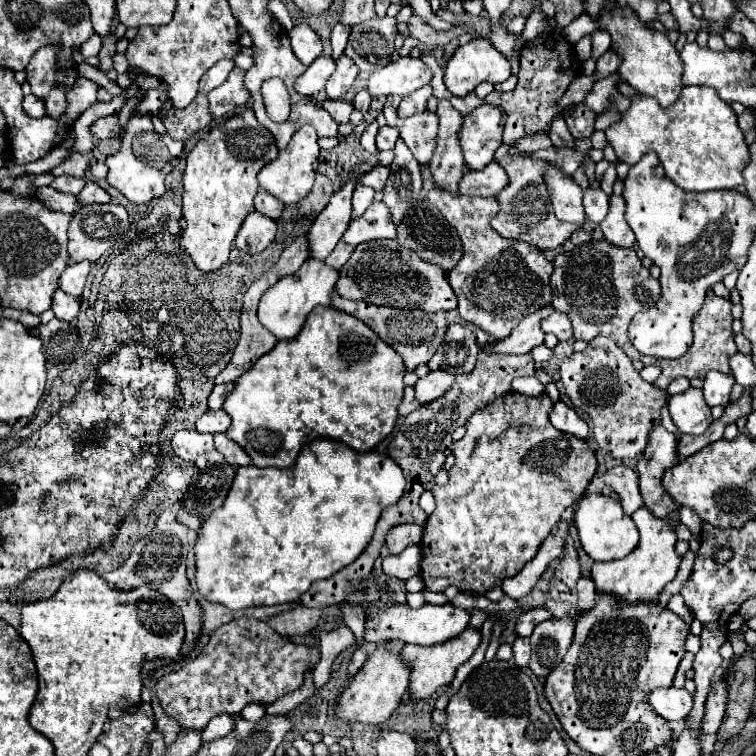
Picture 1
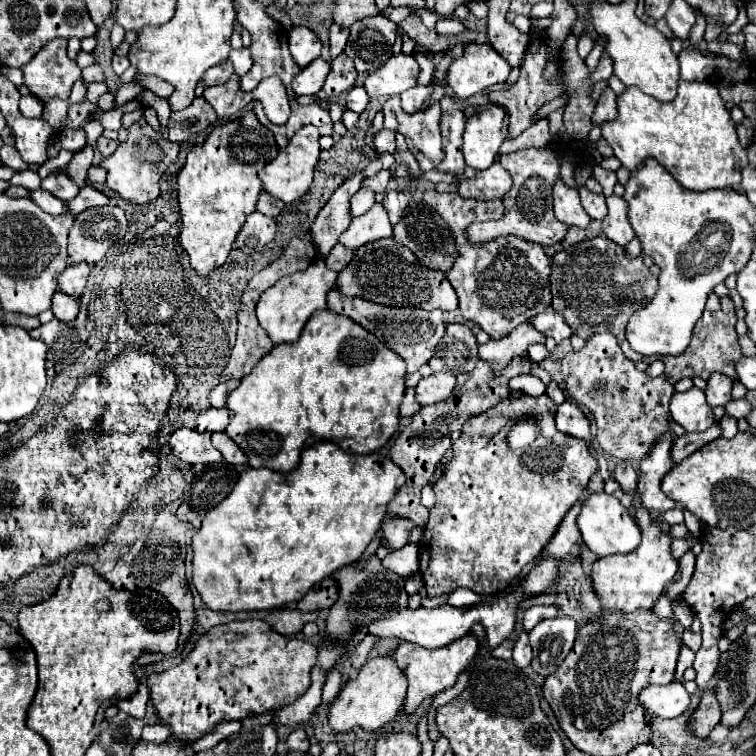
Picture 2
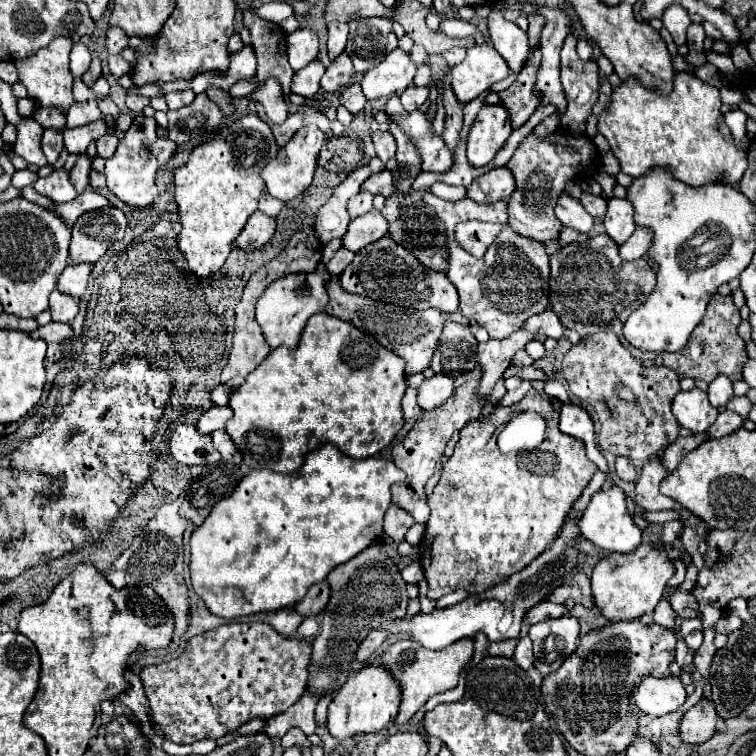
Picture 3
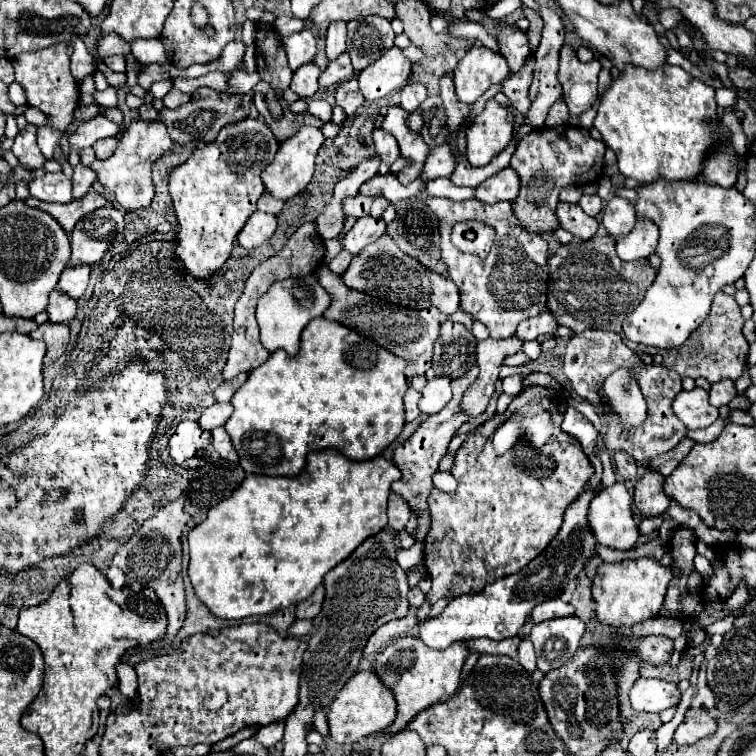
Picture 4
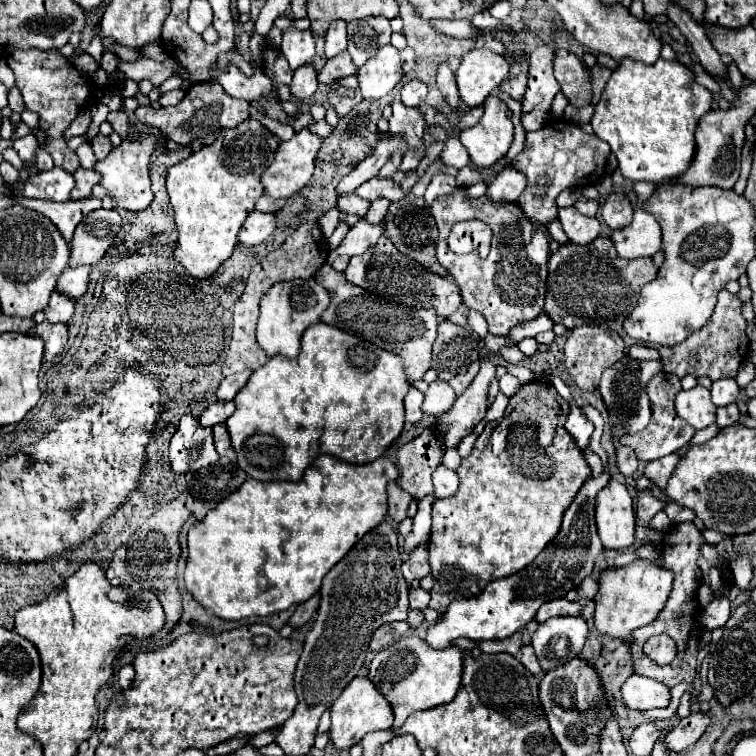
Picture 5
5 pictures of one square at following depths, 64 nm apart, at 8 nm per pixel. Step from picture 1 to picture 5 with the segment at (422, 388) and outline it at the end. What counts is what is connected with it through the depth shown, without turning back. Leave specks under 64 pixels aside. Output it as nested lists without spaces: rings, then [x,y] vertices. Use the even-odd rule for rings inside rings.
[[[436,380],[424,392],[422,412],[430,414],[430,416],[442,416],[452,408],[454,400],[456,400],[456,394],[450,388],[450,384],[444,382],[444,380]]]

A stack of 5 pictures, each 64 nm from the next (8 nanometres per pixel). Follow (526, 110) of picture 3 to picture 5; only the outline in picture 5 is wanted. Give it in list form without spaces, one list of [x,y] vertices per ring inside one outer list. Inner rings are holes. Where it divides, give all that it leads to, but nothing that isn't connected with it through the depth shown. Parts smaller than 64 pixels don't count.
[[[520,72],[520,74],[504,80],[500,84],[500,90],[504,90],[506,94],[510,94],[514,100],[522,102],[524,100],[524,88],[526,88],[526,84],[528,84],[528,72]]]

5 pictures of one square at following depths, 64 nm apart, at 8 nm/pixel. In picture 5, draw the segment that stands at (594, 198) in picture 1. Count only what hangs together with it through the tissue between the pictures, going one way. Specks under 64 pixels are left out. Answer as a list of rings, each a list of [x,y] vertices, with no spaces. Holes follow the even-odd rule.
[[[580,198],[576,204],[574,204],[582,214],[586,216],[596,216],[598,208],[600,208],[600,202],[598,200],[590,200],[590,198]]]

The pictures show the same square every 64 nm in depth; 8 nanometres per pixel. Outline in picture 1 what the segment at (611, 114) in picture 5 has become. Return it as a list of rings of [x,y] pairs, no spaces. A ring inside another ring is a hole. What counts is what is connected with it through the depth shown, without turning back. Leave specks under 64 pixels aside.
[[[686,86],[676,104],[662,108],[648,96],[632,98],[632,106],[618,124],[606,130],[618,160],[636,164],[646,152],[656,152],[666,176],[688,192],[732,190],[744,184],[742,170],[750,162],[748,144],[728,102],[708,86]]]

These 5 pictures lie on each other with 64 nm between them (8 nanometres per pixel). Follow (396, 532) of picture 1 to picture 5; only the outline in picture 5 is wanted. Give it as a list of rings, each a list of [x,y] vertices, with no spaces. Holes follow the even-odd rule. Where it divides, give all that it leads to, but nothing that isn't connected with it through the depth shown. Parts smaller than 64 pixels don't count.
[[[396,482],[388,484],[388,514],[394,522],[402,522],[406,518],[410,500],[412,500],[412,496],[408,496],[408,492],[400,490],[400,486]]]

